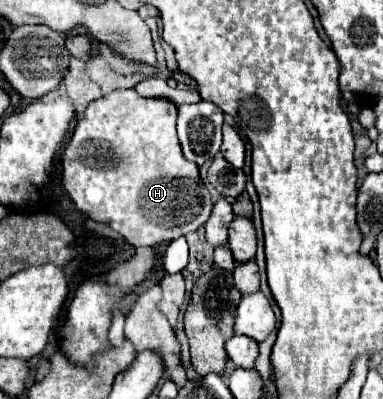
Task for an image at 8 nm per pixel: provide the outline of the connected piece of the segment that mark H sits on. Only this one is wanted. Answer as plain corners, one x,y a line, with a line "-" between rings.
115,89
89,103
61,153
61,185
77,209
109,225
131,245
157,245
197,231
209,221
213,201
199,177
199,167
183,157
177,131
177,107
169,99
141,97
135,89

